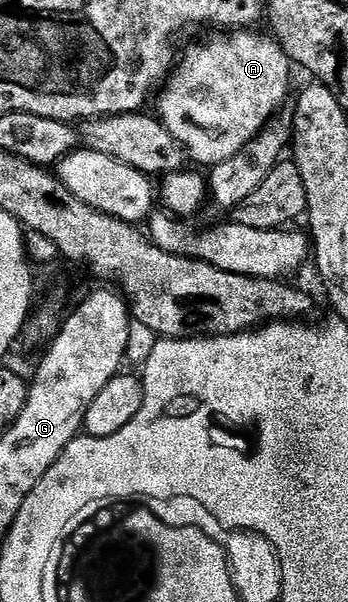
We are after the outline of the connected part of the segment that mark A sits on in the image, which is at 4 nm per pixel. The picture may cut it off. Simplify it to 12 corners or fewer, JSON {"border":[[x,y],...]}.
{"border":[[259,30],[178,55],[157,118],[203,165],[276,117],[293,63]]}

